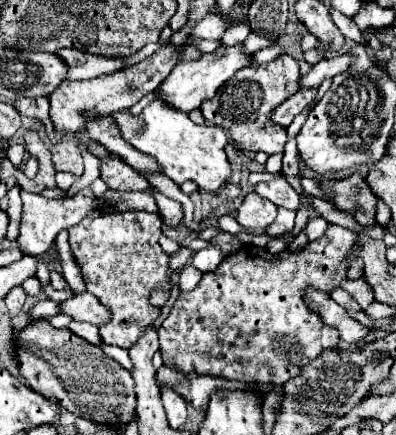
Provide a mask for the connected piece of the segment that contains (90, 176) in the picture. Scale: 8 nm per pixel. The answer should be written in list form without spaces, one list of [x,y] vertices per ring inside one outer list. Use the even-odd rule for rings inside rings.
[[[79,134],[76,136],[76,141],[79,143],[80,150],[84,161],[84,173],[80,179],[78,179],[68,190],[67,194],[72,197],[78,189],[82,187],[88,187],[90,184],[100,177],[100,159],[94,157],[84,146],[79,138]]]

